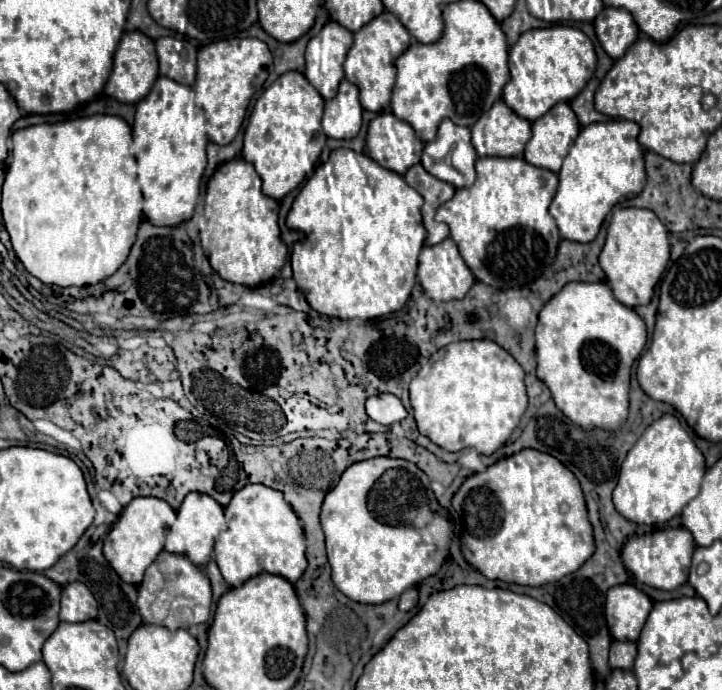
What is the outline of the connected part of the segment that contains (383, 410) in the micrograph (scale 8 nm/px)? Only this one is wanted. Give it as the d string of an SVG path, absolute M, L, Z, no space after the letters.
M391 393L369 397L365 407L367 407L367 415L381 425L391 425L391 423L403 421L407 417L407 409L403 407L401 399L393 397Z

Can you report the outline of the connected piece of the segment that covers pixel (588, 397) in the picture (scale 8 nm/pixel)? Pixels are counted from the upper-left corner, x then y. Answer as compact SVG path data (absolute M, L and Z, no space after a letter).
M605 281L597 283L567 283L539 313L535 329L537 339L537 375L549 387L557 407L583 429L603 427L617 429L627 417L629 407L629 379L631 365L641 355L647 343L645 321L631 309L613 297L611 287Z

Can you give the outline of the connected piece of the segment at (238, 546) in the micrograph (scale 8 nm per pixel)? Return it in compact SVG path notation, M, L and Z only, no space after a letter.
M245 485L233 495L231 503L225 505L225 517L227 517L227 531L223 531L217 537L213 551L215 551L215 561L221 569L221 575L229 583L229 587L239 587L257 573L275 573L275 575L287 577L291 583L295 583L301 577L301 573L307 567L303 527L299 517L293 513L291 505L283 499L281 491L275 491L267 485Z

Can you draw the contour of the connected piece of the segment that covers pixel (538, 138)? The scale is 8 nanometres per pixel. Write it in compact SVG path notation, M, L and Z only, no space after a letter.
M557 103L533 121L533 137L525 145L525 161L557 173L579 131L581 125L569 103Z

